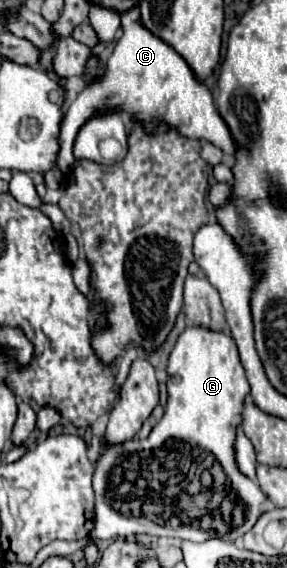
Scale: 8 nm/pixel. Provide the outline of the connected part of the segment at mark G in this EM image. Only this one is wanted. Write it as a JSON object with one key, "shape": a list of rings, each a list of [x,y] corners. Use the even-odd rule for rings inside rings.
{"shape":[[[190,325],[178,337],[176,347],[168,359],[168,405],[160,423],[152,429],[146,441],[140,445],[106,443],[100,445],[100,459],[94,469],[94,491],[96,491],[96,517],[92,539],[114,539],[118,535],[154,535],[154,537],[178,537],[200,543],[200,539],[218,537],[226,541],[236,541],[244,537],[260,519],[262,503],[266,495],[256,481],[244,477],[236,469],[234,461],[234,437],[240,425],[240,411],[250,385],[240,363],[240,353],[236,341],[226,331],[212,331],[200,325]],[[228,491],[236,491],[246,505],[244,517],[234,521],[232,503]]]}

